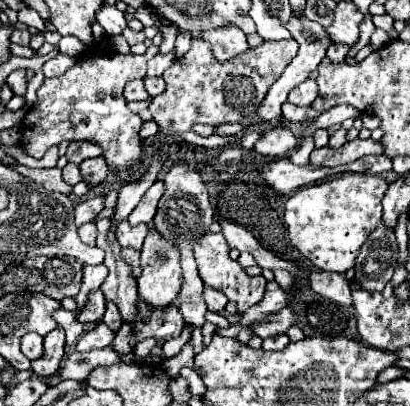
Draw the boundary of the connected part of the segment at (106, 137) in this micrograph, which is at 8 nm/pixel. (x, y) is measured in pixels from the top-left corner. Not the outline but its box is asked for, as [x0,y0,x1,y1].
[20,46,159,178]

